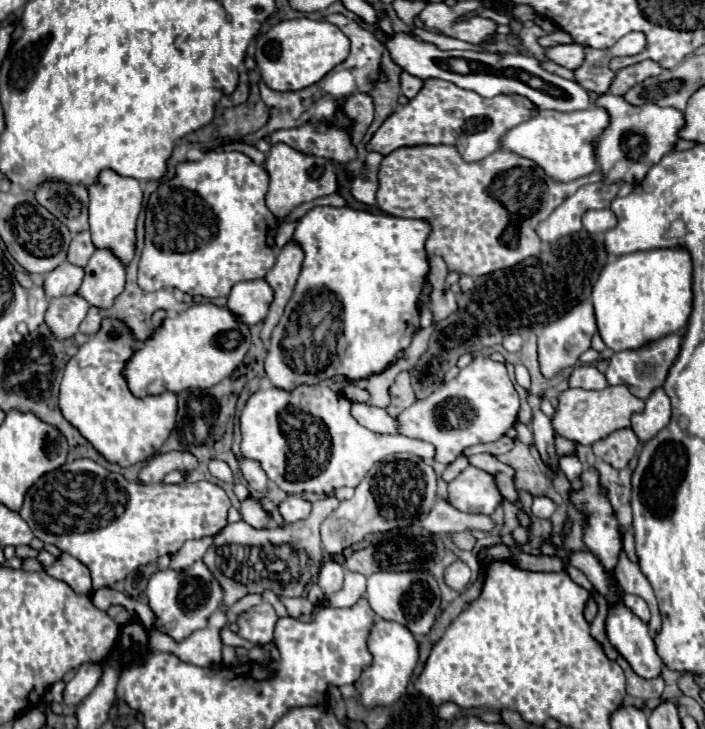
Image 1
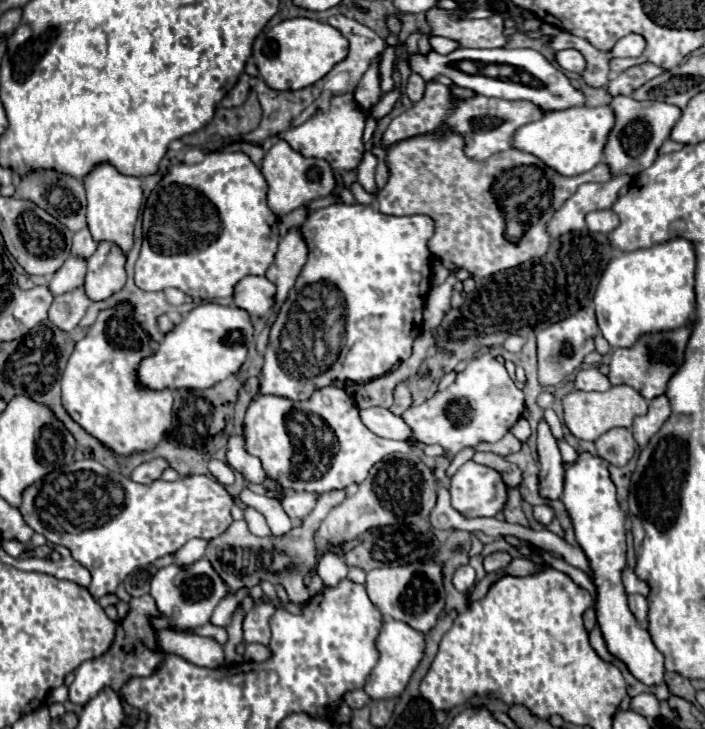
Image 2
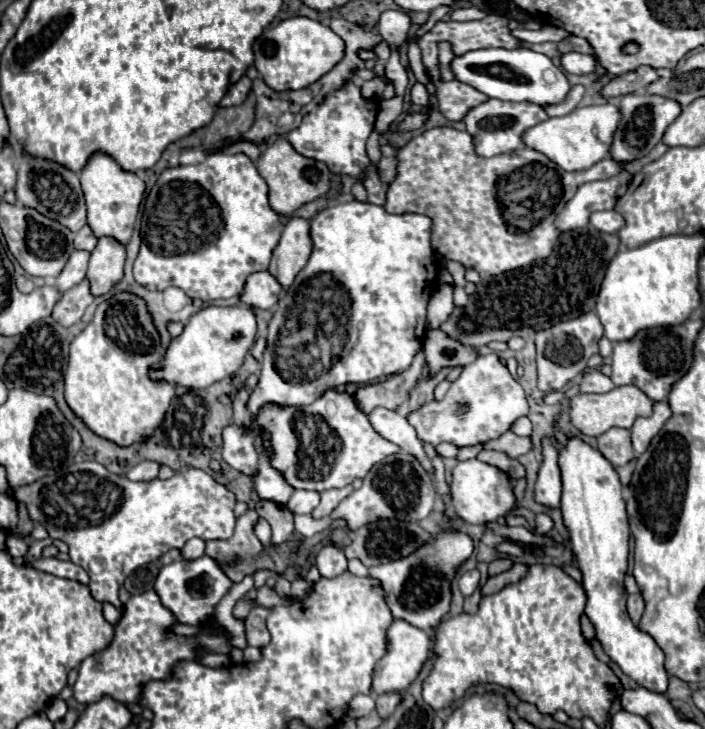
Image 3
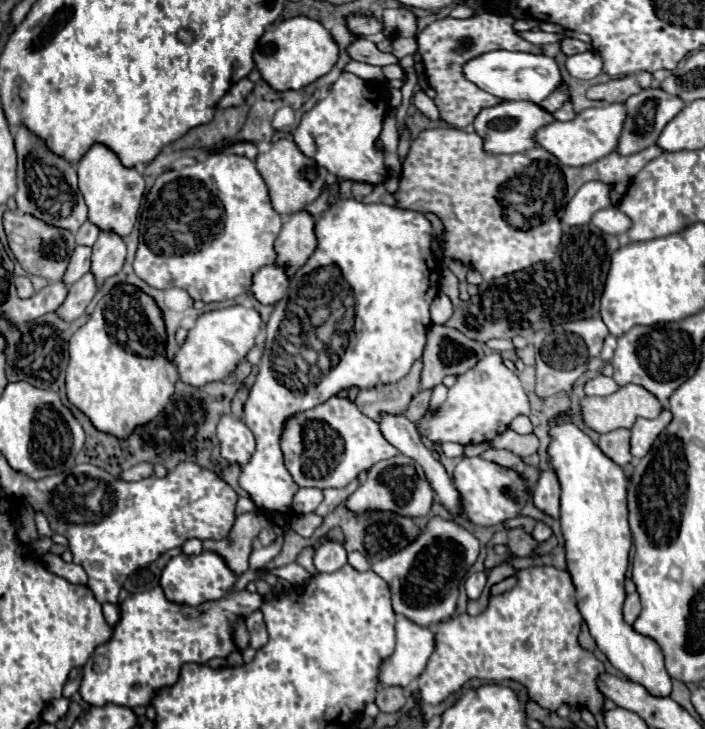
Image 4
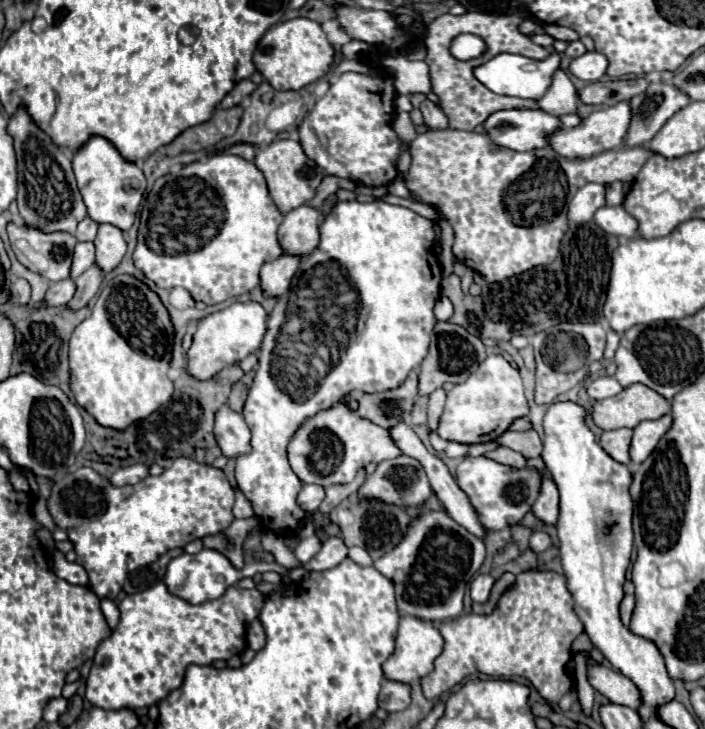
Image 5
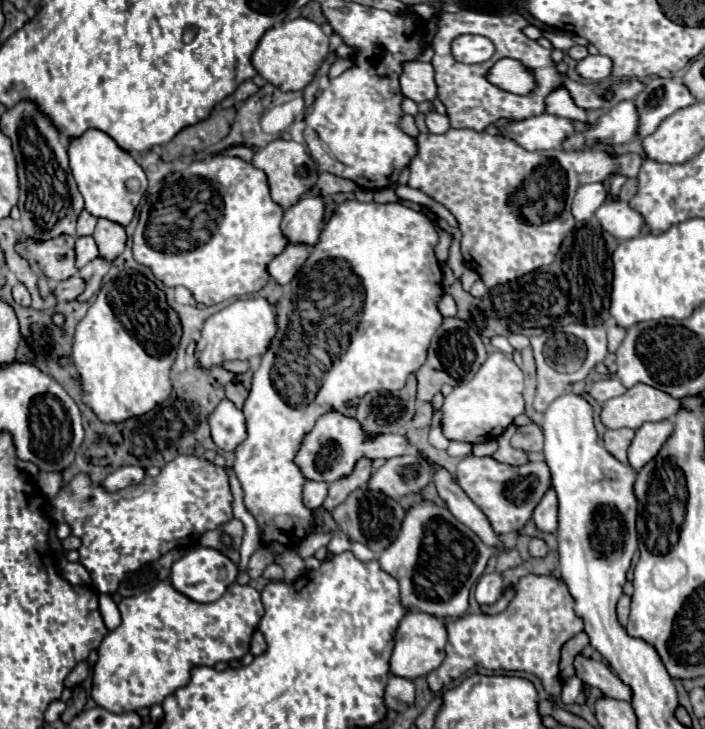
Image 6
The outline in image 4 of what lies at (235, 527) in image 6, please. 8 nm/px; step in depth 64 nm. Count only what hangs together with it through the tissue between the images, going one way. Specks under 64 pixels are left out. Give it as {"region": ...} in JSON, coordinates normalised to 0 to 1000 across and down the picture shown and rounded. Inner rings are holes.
{"region":[[[343,705],[335,711],[329,730],[318,741],[292,741],[289,754],[312,760],[326,782],[340,790],[352,782],[352,763],[357,757],[357,743],[363,735],[360,705]]]}

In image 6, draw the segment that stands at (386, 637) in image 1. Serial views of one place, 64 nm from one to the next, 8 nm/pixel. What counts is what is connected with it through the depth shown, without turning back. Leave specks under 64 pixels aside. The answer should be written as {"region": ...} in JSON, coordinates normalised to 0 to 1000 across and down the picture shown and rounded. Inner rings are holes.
{"region":[[[579,840],[562,864],[559,894],[553,903],[553,922],[562,927],[582,930],[582,933],[593,927],[604,927],[627,911],[630,886],[633,886],[633,853],[630,850],[618,845],[607,845],[604,840]]]}

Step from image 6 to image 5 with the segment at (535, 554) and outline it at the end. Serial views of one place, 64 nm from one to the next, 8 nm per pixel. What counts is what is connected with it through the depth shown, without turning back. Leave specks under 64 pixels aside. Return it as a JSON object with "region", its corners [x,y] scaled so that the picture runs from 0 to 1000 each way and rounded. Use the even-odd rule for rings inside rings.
{"region":[[[757,730],[755,738],[752,738],[752,754],[760,757],[760,760],[766,760],[774,752],[780,752],[780,735],[772,733],[772,730]]]}

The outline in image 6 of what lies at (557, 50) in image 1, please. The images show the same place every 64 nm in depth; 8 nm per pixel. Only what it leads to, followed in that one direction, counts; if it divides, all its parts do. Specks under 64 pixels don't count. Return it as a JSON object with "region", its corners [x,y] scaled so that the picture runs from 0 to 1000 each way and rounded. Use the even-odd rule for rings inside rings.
{"region":[[[845,74],[845,77],[831,77],[828,82],[820,85],[817,91],[820,102],[834,110],[860,110],[868,102],[868,82],[862,77]]]}

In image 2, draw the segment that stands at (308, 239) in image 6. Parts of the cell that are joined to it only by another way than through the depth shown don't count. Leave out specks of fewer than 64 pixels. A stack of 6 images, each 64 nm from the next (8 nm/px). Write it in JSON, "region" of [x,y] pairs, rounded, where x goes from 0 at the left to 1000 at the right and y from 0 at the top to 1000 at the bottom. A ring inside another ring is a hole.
{"region":[[[414,310],[406,324],[394,335],[394,346],[389,351],[389,359],[383,362],[377,379],[391,390],[391,422],[400,420],[406,412],[411,395],[420,387],[420,379],[426,376],[428,365],[437,354],[437,337],[434,329],[426,324],[426,310]]]}

